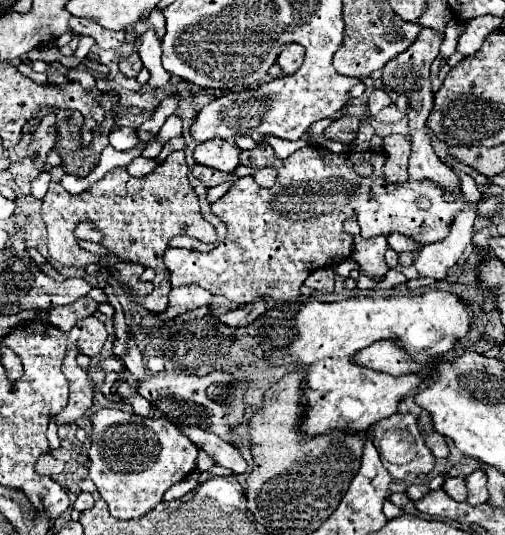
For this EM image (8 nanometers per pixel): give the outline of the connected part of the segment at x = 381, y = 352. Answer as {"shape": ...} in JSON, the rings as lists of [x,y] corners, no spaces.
{"shape":[[[381,340],[377,344],[371,344],[369,348],[361,350],[355,354],[357,364],[365,364],[367,368],[381,370],[393,376],[409,374],[409,372],[419,372],[421,364],[411,360],[395,342],[391,340]]]}

